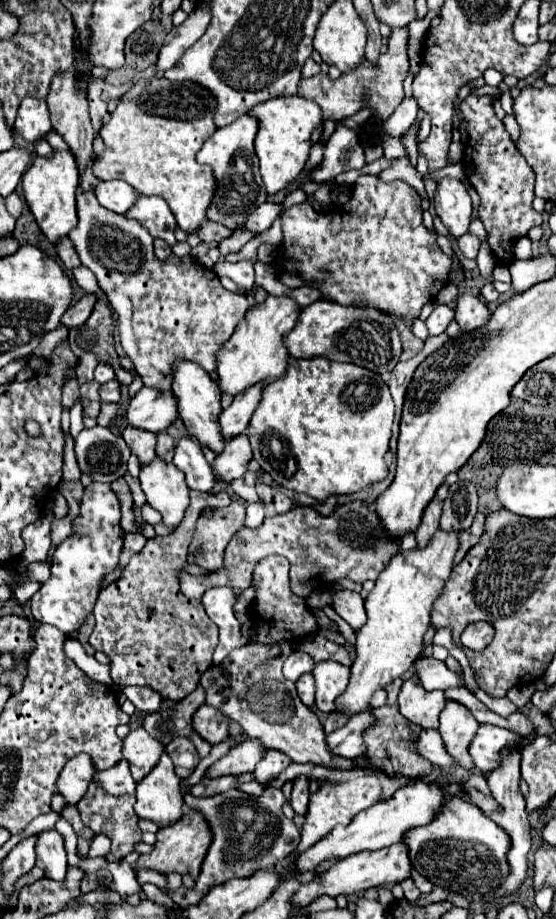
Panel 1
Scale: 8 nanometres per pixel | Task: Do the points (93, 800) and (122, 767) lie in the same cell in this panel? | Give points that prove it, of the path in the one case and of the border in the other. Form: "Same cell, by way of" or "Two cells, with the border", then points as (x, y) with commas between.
Two cells, with the border (93, 782), (97, 783), (103, 790), (107, 791), (107, 794), (110, 794), (111, 796), (124, 796), (127, 794), (136, 795)

